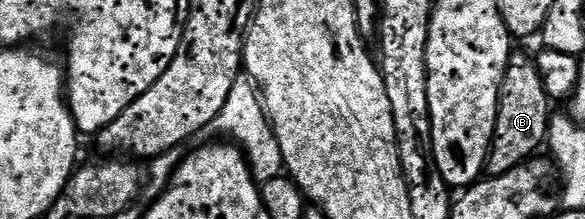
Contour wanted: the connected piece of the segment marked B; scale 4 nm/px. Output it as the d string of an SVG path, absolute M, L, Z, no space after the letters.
M513 50L504 69L504 81L500 84L500 102L496 109L496 131L492 135L492 145L488 149L486 171L495 177L506 174L510 169L527 163L549 138L548 106L550 100L544 88L544 81L536 67L536 60L530 54Z

